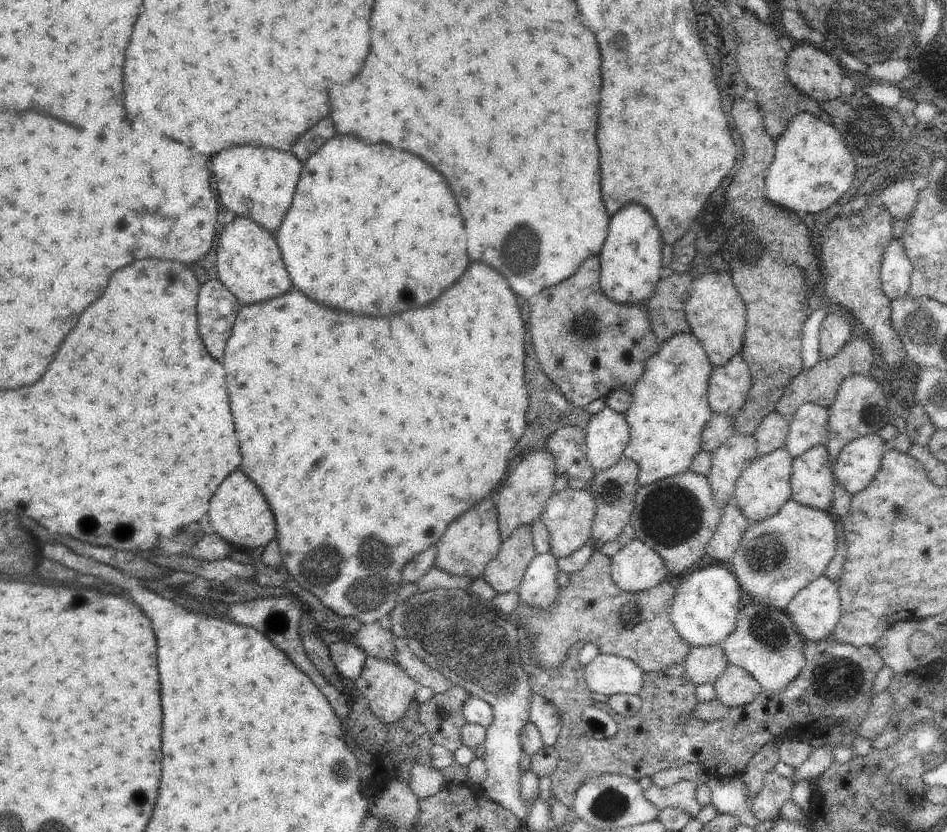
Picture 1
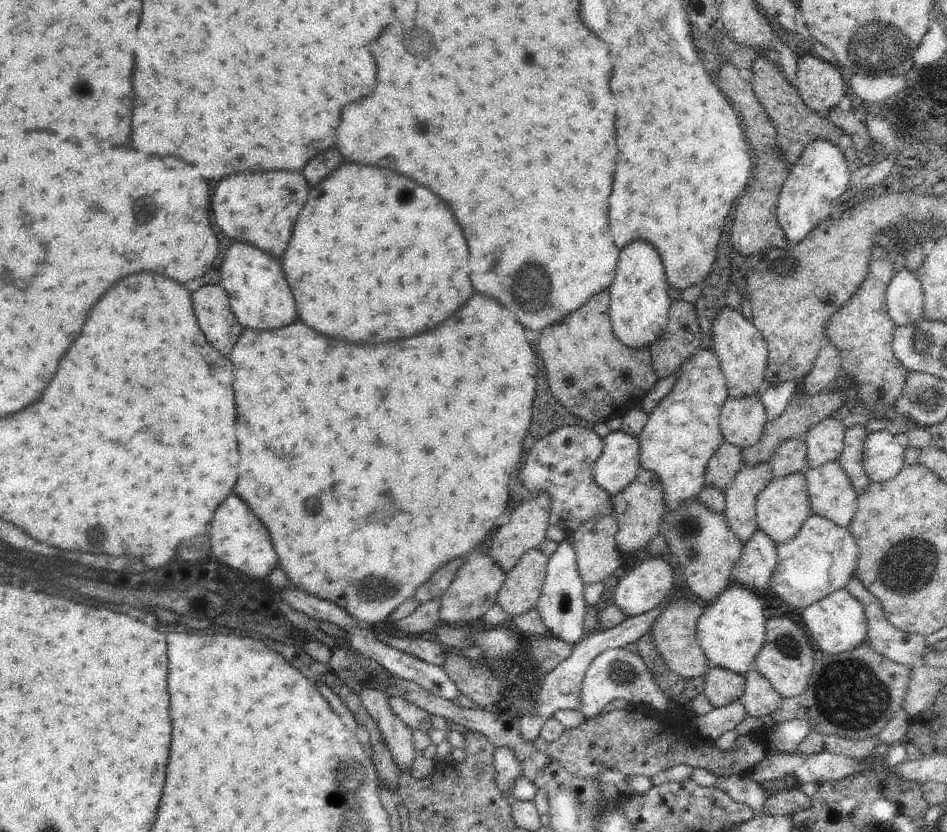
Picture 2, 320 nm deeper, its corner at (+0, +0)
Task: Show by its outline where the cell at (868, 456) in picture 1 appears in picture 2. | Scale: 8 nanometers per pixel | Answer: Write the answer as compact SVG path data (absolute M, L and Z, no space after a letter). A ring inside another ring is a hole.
M884 429L871 432L864 441L862 462L864 463L865 471L871 478L872 482L883 483L893 479L905 465L903 459L905 450L906 447L902 446L902 444L899 444L898 441L894 439L894 433L890 430Z

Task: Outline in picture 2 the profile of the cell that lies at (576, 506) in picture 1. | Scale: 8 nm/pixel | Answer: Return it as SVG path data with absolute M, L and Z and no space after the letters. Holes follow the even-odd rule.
M610 515L590 519L577 531L566 537L566 540L572 543L575 548L579 573L586 586L597 582L604 582L606 578L616 574L616 570L620 570L620 566L622 566L622 552L620 552L616 540L618 531L619 524Z

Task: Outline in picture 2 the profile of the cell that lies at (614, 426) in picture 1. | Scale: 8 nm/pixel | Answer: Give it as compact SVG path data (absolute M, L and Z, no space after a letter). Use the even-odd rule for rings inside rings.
M621 430L612 431L604 439L603 453L596 461L594 480L612 497L630 486L643 471L640 464L640 443Z

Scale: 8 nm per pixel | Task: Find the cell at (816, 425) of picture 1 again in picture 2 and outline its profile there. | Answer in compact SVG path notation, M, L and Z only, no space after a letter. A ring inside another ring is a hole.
M822 419L802 437L807 448L808 468L818 468L839 460L844 448L846 428L841 421Z

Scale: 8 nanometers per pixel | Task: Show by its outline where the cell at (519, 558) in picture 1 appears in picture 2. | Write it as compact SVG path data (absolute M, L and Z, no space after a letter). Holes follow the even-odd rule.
M540 548L529 550L505 575L506 582L497 594L496 603L508 619L536 608L547 575L548 559Z

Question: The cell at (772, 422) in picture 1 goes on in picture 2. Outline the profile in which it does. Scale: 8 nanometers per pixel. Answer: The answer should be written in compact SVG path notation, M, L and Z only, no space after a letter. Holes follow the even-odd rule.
M802 438L790 439L782 443L777 448L770 464L776 479L794 473L806 472L808 470L806 443Z

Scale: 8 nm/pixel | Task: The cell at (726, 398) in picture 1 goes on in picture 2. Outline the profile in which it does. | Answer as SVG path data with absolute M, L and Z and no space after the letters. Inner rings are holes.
M758 395L730 399L720 411L720 430L726 443L749 449L760 439L767 423L766 411Z

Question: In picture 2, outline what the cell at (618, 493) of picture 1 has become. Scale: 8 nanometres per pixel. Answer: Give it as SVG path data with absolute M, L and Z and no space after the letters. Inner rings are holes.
M643 470L621 493L612 497L612 516L619 524L616 535L620 552L636 554L642 550L659 532L661 520L668 508L664 500L665 490L658 474Z

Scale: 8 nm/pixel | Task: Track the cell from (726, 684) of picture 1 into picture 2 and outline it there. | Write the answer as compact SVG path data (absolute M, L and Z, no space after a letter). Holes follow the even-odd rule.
M752 670L746 673L744 678L745 691L739 701L744 705L748 715L762 718L778 710L784 698L761 672Z

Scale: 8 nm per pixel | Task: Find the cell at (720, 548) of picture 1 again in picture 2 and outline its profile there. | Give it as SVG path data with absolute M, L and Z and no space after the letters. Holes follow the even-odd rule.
M758 528L743 545L740 560L732 569L731 586L766 590L778 561L777 544Z

